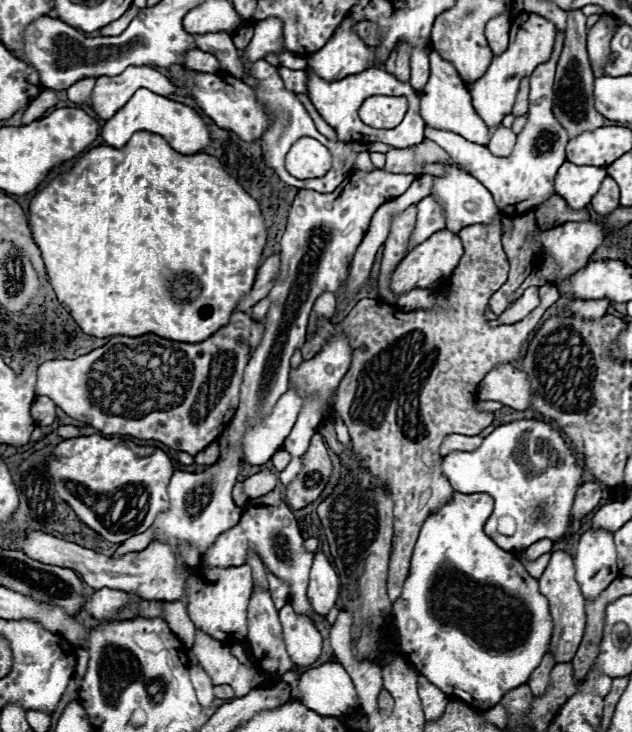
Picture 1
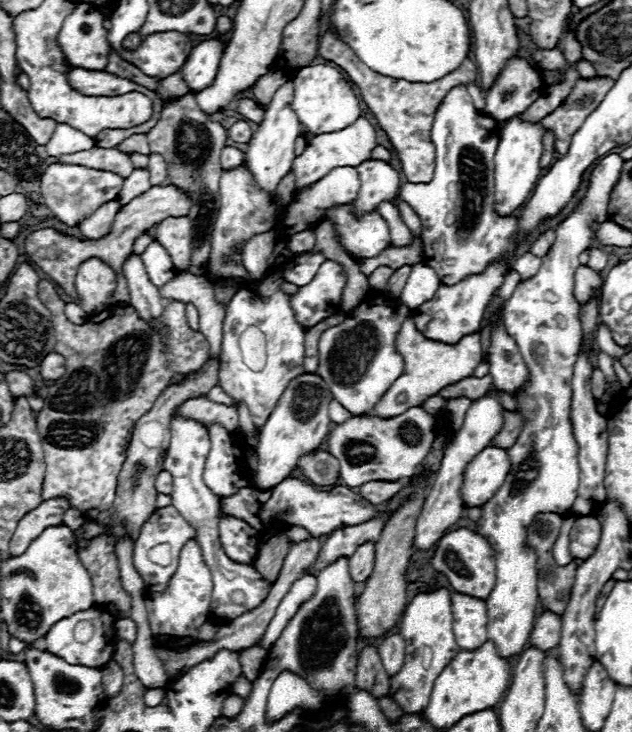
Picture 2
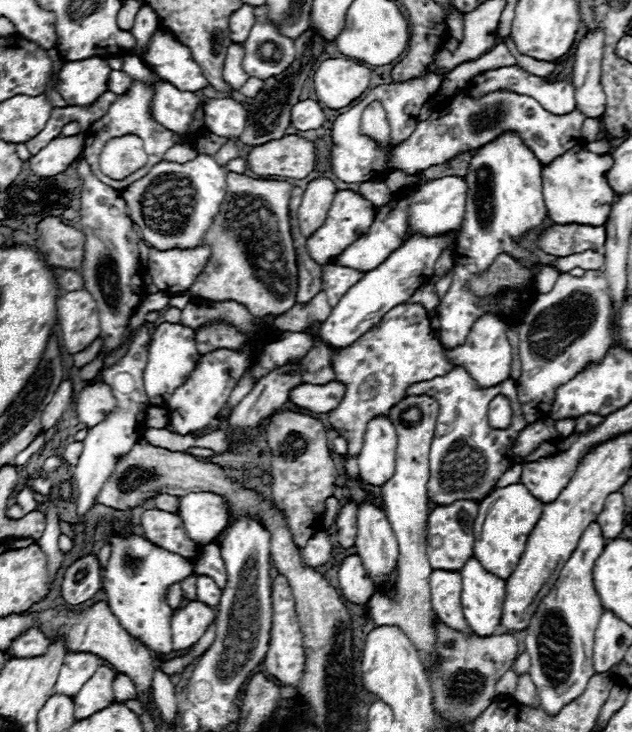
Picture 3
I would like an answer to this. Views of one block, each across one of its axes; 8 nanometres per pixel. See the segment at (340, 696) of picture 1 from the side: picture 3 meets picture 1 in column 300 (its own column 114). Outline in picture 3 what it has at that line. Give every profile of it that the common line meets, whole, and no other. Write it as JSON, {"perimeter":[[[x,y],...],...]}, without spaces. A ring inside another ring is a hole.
{"perimeter":[[[120,672],[112,680],[112,690],[114,690],[114,702],[116,704],[126,704],[128,700],[132,700],[136,696],[136,688],[134,688],[132,680]]]}

